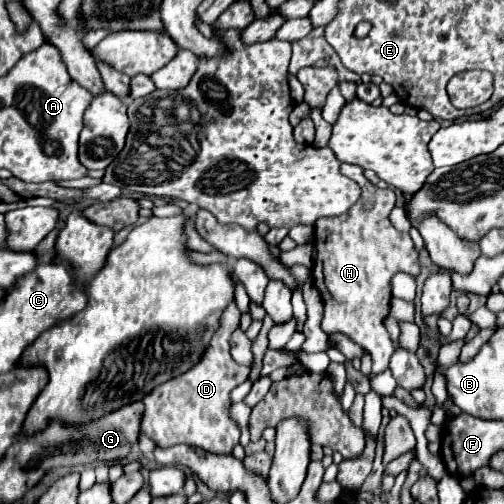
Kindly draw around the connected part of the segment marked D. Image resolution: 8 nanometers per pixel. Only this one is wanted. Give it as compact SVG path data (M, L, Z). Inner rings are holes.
M232 302L224 310L220 328L214 334L202 360L186 374L156 386L150 394L144 396L142 402L146 410L142 418L142 432L154 440L156 446L168 448L176 444L188 444L212 454L232 454L232 448L240 438L240 426L230 418L230 392L250 374L248 366L236 364L230 356L230 338L238 326L240 312L236 308L236 302Z

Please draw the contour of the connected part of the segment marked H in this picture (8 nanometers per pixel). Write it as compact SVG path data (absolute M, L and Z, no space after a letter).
M342 164L342 174L352 178L362 194L348 210L348 214L340 214L336 218L318 218L314 226L316 242L316 268L312 270L314 286L320 290L324 300L324 332L342 332L358 342L372 356L372 370L368 378L388 370L388 360L392 356L394 344L384 326L384 320L390 314L392 300L392 276L398 272L406 272L412 278L420 274L418 250L414 248L408 234L392 228L388 220L390 210L394 208L396 194L386 188L380 190L372 182L368 182L360 170L360 166Z

